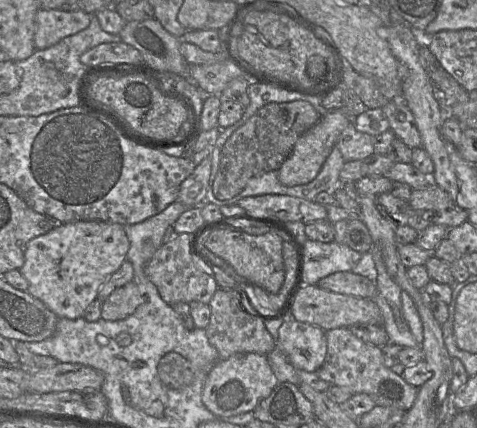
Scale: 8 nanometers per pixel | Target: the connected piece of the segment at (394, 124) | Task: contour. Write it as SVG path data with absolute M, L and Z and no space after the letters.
M403 100L389 101L381 109L390 124L390 129L397 138L412 149L422 146L414 116Z

